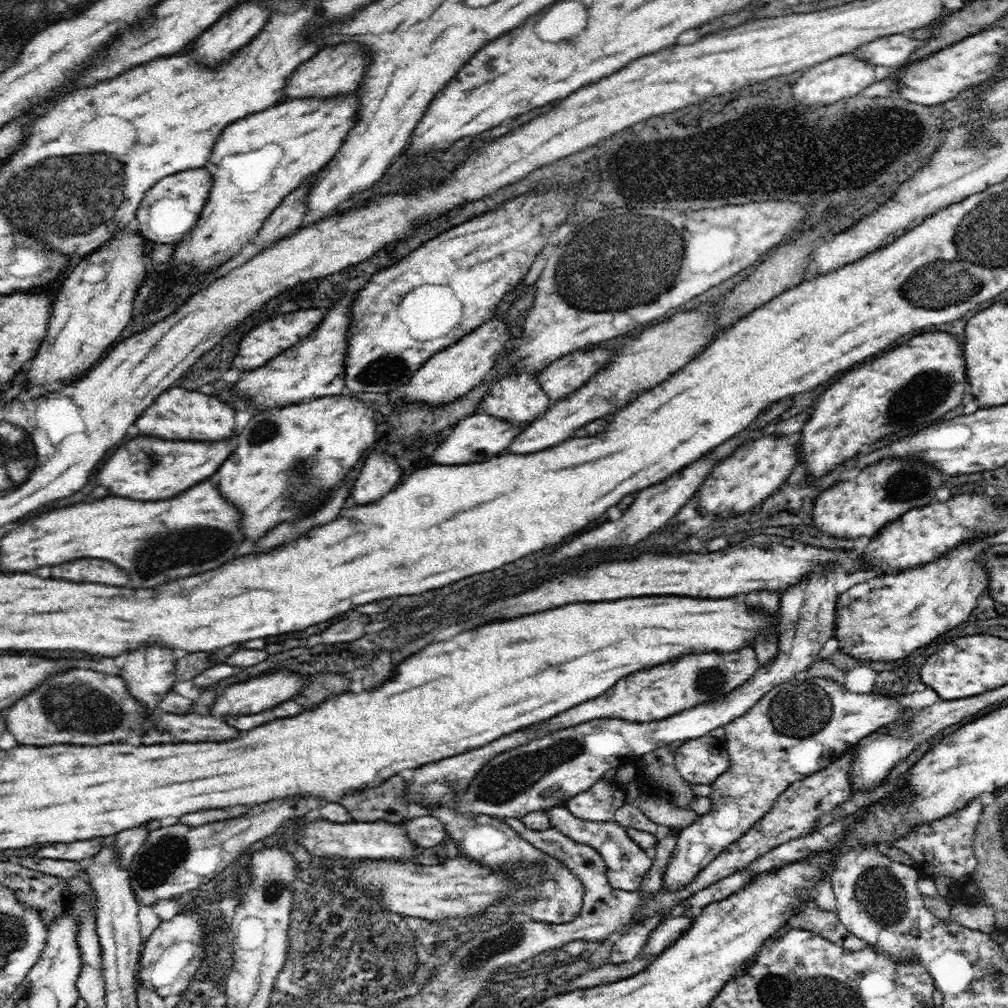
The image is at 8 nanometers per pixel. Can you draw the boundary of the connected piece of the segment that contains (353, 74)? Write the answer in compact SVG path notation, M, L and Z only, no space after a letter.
M338 44L320 50L312 60L304 62L294 70L284 88L284 98L330 98L330 96L348 96L352 94L364 78L368 68L368 52L356 44Z

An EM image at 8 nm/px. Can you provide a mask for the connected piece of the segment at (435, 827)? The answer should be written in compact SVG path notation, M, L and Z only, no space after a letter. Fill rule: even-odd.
M432 814L408 820L405 829L411 842L422 848L432 848L448 838L446 825Z

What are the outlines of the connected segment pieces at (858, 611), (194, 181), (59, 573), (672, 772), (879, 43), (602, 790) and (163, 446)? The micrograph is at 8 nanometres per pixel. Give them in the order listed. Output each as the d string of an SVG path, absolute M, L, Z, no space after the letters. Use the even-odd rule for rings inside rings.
M990 537L976 538L970 542L964 542L962 546L950 550L944 558L938 562L930 562L918 570L902 572L898 576L882 576L872 578L870 582L862 582L840 594L836 604L836 614L840 616L836 620L836 638L842 644L842 650L854 658L864 660L900 660L912 650L916 650L922 644L932 642L938 634L956 628L958 624L966 622L976 608L978 596L988 586L988 570L980 564L980 556L992 546Z
M184 170L182 174L174 174L170 178L162 178L156 182L144 196L142 204L138 207L135 218L139 222L139 232L149 242L156 242L152 238L152 228L148 228L150 220L150 206L162 198L186 198L186 208L190 212L200 214L202 206L208 200L212 188L212 176L208 170Z
M82 558L72 564L60 564L52 568L52 578L66 578L72 582L100 582L108 586L126 586L128 574L112 562L98 558Z
M668 744L635 759L635 782L641 793L656 795L674 807L691 809L691 802L696 795L690 783L677 771L676 751L676 747Z
M891 34L858 46L852 55L870 61L874 66L901 66L910 60L914 50L916 40L910 40L902 34Z
M613 778L596 782L586 792L570 798L565 807L583 821L610 821L624 803L626 788L620 780Z
M138 436L114 452L114 456L98 472L98 480L114 496L124 496L132 500L164 500L210 478L210 474L214 474L222 466L224 458L234 452L234 446L234 440L182 442L160 440L154 436Z

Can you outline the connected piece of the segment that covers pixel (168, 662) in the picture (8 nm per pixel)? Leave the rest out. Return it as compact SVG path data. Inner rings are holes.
M142 646L132 650L124 668L122 678L126 680L132 696L146 706L145 710L152 712L167 691L175 684L174 652L166 646Z

